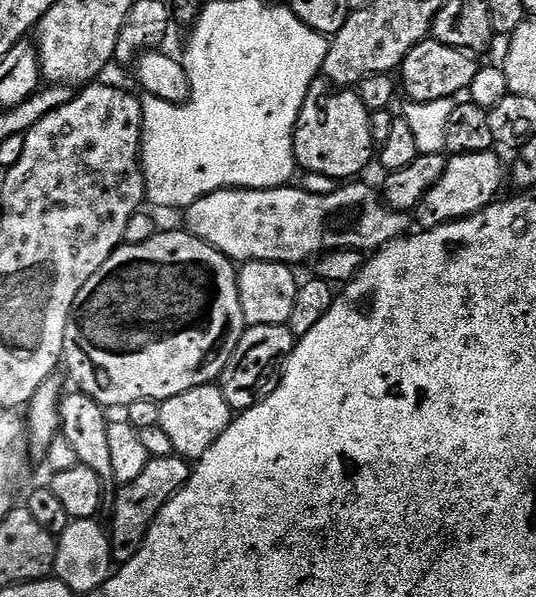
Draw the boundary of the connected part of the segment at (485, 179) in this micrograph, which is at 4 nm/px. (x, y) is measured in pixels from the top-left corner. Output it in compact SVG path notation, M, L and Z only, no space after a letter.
M491 150L480 154L450 156L444 166L444 174L440 174L440 180L414 207L413 223L422 230L439 228L483 212L489 204L493 204L499 199L501 192L498 191L502 188L502 160L497 154L497 151Z

